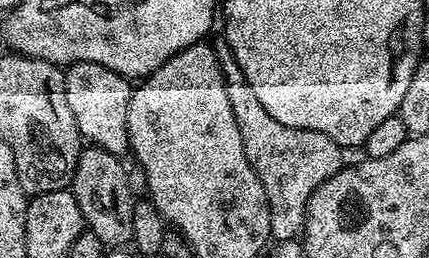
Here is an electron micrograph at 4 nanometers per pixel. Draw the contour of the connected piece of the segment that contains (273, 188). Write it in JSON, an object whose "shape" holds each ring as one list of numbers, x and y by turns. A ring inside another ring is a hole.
{"shape":[[219,52,218,62,222,64,222,74,226,77,228,99,232,99,232,111,244,139,246,157,254,164,270,204,271,238,275,242,293,241,303,232,306,208,316,187,320,187,327,177,336,175,344,167,344,150,320,131,288,127,272,119,272,115,264,111,264,103,256,99,256,91,252,91,246,76,229,52]]}

